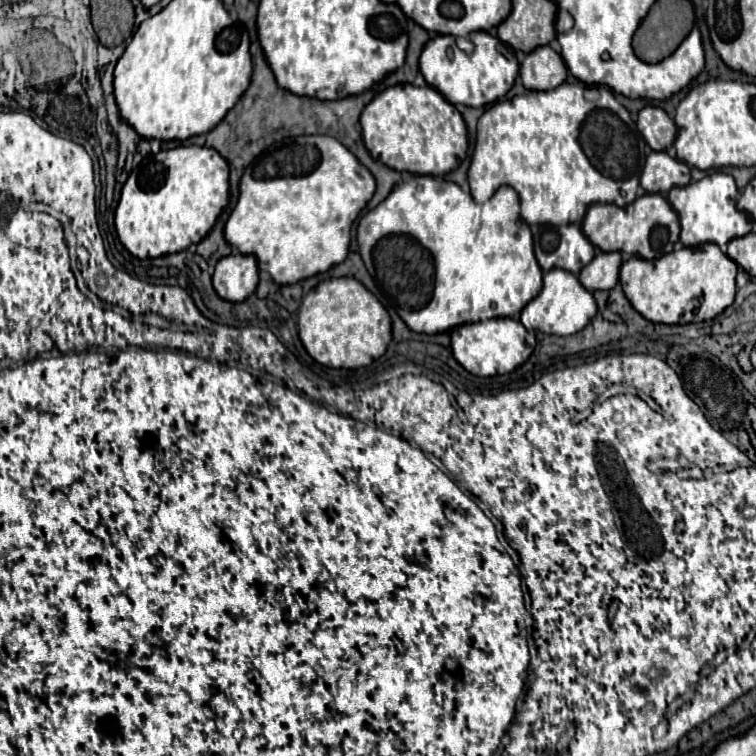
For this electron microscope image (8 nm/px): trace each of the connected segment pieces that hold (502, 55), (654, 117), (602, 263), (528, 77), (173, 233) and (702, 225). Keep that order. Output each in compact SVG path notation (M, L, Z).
M486 31L470 33L470 41L476 45L476 49L472 53L464 53L456 47L456 39L452 35L438 35L430 39L420 57L420 71L426 83L440 91L450 103L484 107L504 97L512 89L518 77L518 59L506 43L488 35Z
M644 107L638 113L638 131L644 135L648 145L654 151L666 151L676 139L676 125L668 117L668 113L660 107Z
M600 251L582 271L580 283L588 291L612 289L618 283L618 271L622 265L622 253L604 253Z
M544 45L526 55L520 65L520 77L526 89L548 91L566 81L568 69L560 53L556 53L550 45Z
M176 147L148 155L128 175L116 209L116 231L134 257L160 257L200 243L230 203L226 159L210 147Z
M726 173L706 175L704 179L694 181L686 187L672 187L668 193L668 201L680 215L680 225L682 225L680 241L686 247L696 247L702 243L716 243L722 249L726 249L728 241L750 233L752 219L748 217L748 213L736 209L736 195L738 195L738 189L736 189L734 177Z

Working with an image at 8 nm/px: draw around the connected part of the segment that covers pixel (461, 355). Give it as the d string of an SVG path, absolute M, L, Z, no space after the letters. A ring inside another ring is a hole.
M498 317L498 319L468 323L452 331L452 353L456 361L468 373L478 377L494 377L494 375L512 373L532 355L534 345L536 345L534 335L528 333L522 327L522 323L512 317Z

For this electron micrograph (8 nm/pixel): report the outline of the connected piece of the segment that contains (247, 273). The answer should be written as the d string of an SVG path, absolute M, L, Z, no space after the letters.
M228 255L218 261L212 283L222 299L232 303L244 301L256 291L258 261L252 255Z

